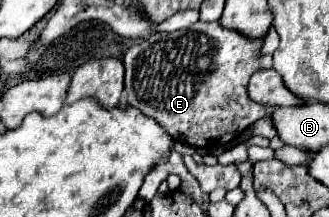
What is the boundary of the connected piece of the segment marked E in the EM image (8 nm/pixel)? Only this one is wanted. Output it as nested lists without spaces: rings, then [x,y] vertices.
[[[197,21],[195,25],[173,33],[153,33],[147,41],[131,45],[123,55],[127,101],[145,117],[151,117],[157,123],[161,123],[161,127],[171,135],[173,141],[181,141],[207,151],[215,147],[225,147],[229,141],[237,139],[249,125],[253,125],[257,119],[265,115],[265,109],[257,107],[257,103],[253,103],[245,95],[249,77],[259,69],[273,67],[272,55],[259,56],[261,45],[263,39],[255,41],[245,35],[241,37],[241,33],[237,31],[223,29],[219,21]]]

